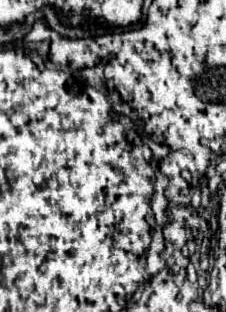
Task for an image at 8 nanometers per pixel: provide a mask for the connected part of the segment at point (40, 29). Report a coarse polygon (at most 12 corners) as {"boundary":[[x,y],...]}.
{"boundary":[[40,21],[34,23],[26,41],[48,39],[48,27]]}

